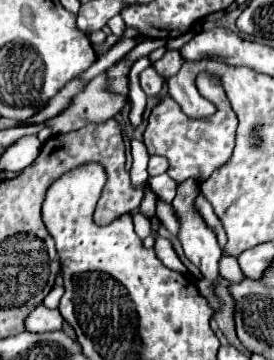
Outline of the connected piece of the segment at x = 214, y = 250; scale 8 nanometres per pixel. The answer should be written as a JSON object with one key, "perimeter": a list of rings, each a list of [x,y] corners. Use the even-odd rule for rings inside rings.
{"perimeter":[[[186,179],[184,183],[178,185],[178,195],[174,197],[172,201],[172,207],[174,207],[174,213],[180,221],[180,229],[178,229],[178,239],[182,243],[182,249],[184,249],[184,255],[202,271],[202,275],[206,279],[198,281],[198,289],[200,289],[200,295],[204,295],[210,303],[210,307],[218,307],[218,299],[214,297],[214,279],[218,277],[218,259],[222,255],[222,249],[218,245],[218,239],[216,239],[216,233],[212,227],[208,227],[208,223],[204,221],[204,217],[200,215],[200,211],[196,209],[194,201],[196,197],[200,195],[200,179]]]}

